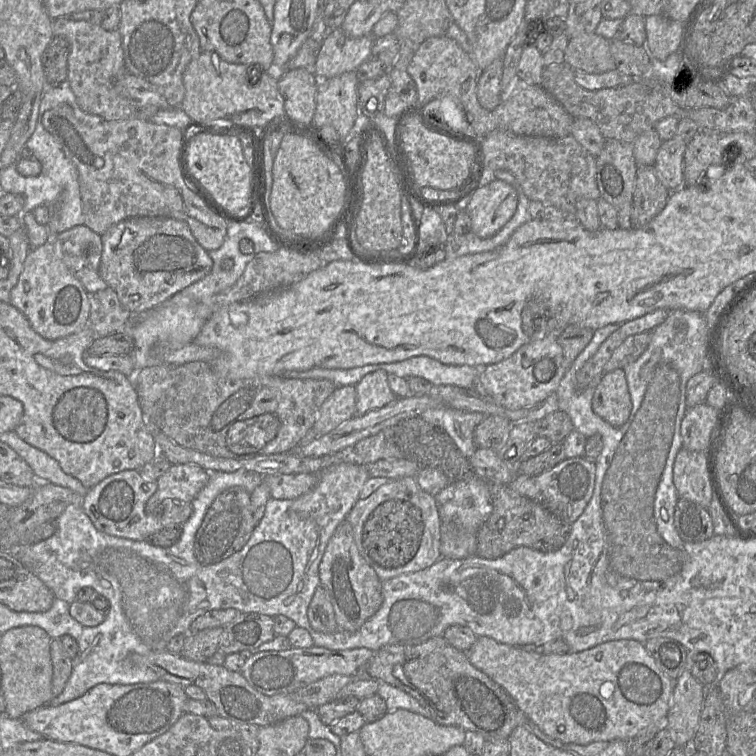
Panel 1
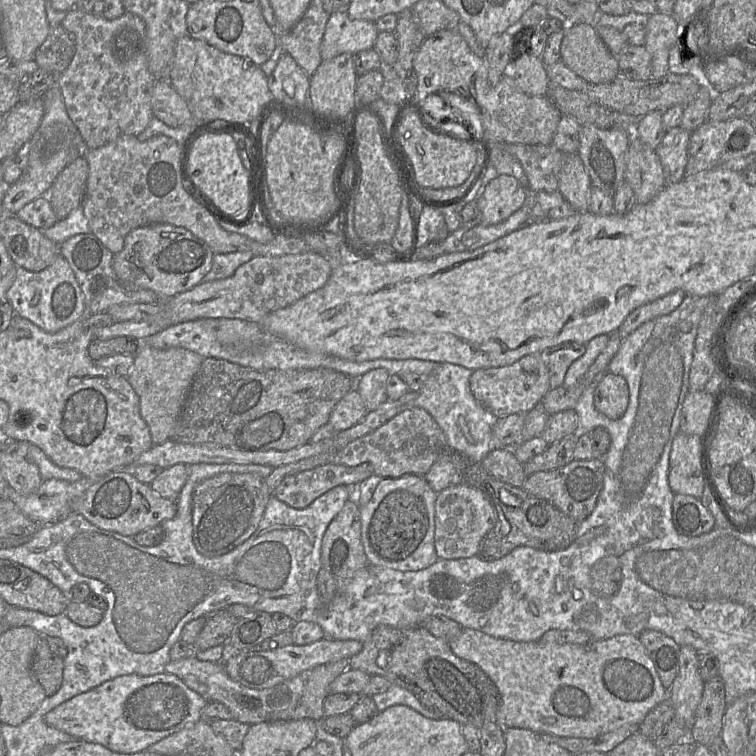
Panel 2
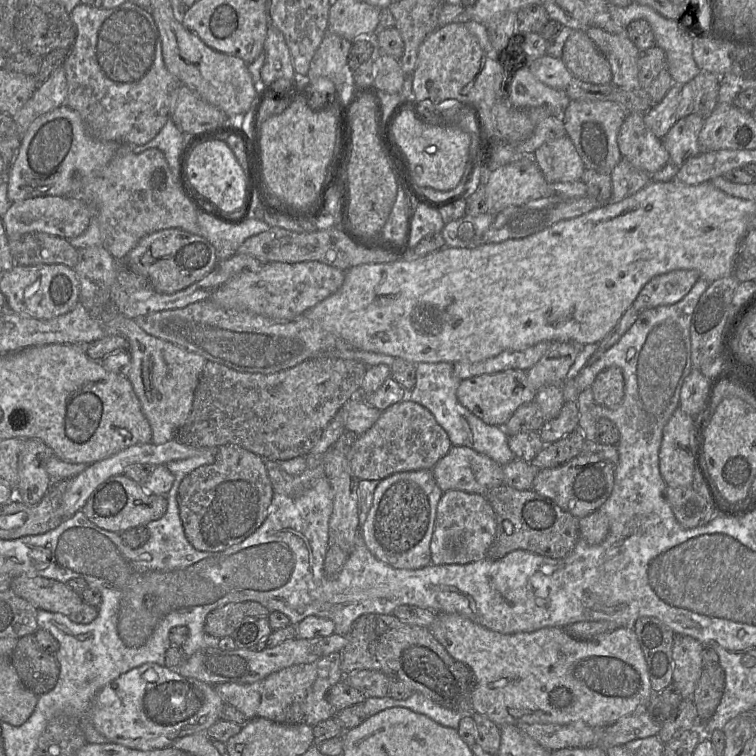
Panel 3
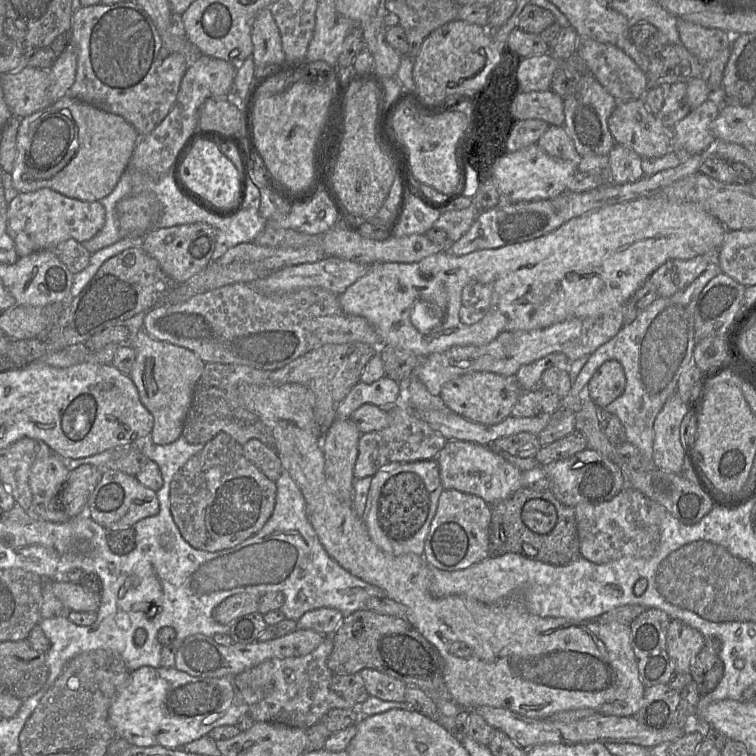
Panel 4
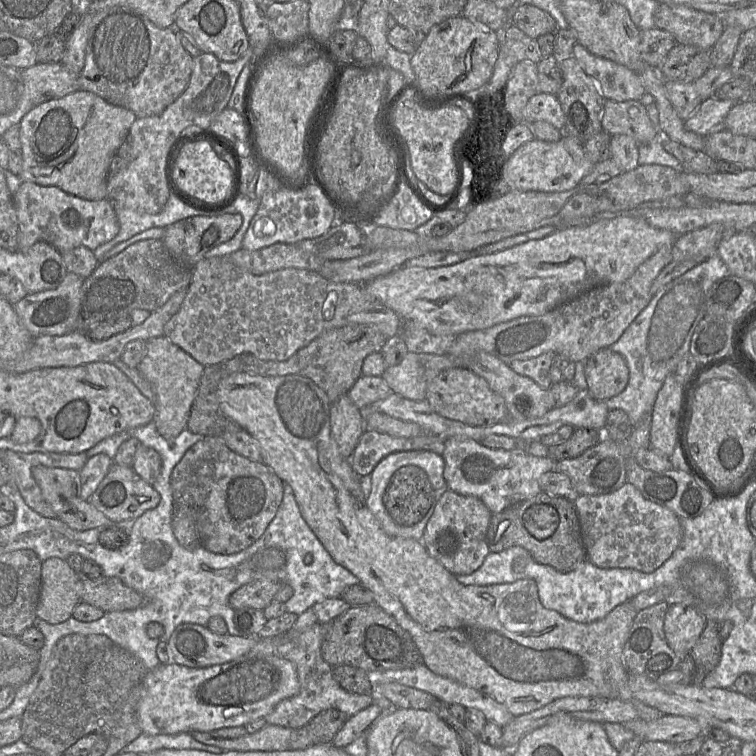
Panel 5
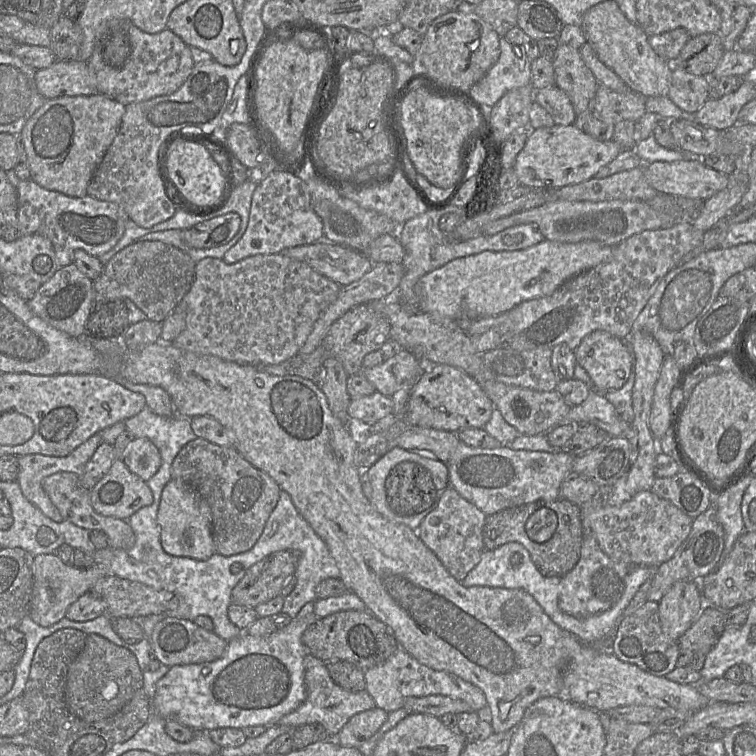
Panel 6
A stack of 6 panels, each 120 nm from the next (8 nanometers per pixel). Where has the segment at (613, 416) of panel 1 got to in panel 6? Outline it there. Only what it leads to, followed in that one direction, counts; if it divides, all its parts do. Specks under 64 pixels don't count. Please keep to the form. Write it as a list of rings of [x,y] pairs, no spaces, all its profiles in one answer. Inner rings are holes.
[[[595,330],[585,336],[574,355],[576,364],[586,371],[595,389],[601,393],[622,388],[633,368],[633,353],[627,339],[620,339],[604,330]]]

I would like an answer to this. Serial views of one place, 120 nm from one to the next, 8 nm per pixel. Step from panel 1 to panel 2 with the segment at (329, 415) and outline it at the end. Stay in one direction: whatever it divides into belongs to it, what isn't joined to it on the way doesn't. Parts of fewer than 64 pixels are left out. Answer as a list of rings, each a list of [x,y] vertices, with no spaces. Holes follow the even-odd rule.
[[[355,387],[345,394],[333,408],[328,423],[335,432],[349,429],[360,422],[368,410]]]

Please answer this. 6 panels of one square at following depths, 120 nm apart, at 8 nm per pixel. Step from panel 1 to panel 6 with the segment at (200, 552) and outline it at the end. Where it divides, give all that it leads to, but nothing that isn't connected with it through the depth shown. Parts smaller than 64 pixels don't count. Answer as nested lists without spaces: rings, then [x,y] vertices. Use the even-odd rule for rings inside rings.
[[[198,437],[188,442],[175,457],[171,479],[190,486],[207,502],[215,550],[223,556],[246,552],[255,545],[281,491],[270,476],[245,460],[234,447],[219,446]]]

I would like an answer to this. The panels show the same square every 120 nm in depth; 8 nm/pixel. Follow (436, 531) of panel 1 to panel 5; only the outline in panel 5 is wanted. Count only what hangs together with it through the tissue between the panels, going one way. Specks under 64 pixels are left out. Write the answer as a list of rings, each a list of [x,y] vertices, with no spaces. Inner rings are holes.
[[[417,450],[389,454],[377,464],[366,504],[388,535],[422,540],[440,496],[448,489],[444,468],[440,452]]]

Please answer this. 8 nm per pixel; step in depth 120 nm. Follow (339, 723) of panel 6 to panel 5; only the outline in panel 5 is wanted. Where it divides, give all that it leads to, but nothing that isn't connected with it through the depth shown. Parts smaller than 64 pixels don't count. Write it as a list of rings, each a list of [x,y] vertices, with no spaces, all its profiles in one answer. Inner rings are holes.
[[[317,622],[302,631],[289,630],[279,636],[257,639],[255,646],[249,651],[249,655],[252,656],[273,655],[291,661],[298,676],[298,693],[277,703],[264,717],[267,724],[298,729],[306,726],[313,717],[324,710],[338,709],[350,717],[374,703],[372,695],[349,692],[334,679],[333,667],[321,655],[323,627],[324,625]]]

